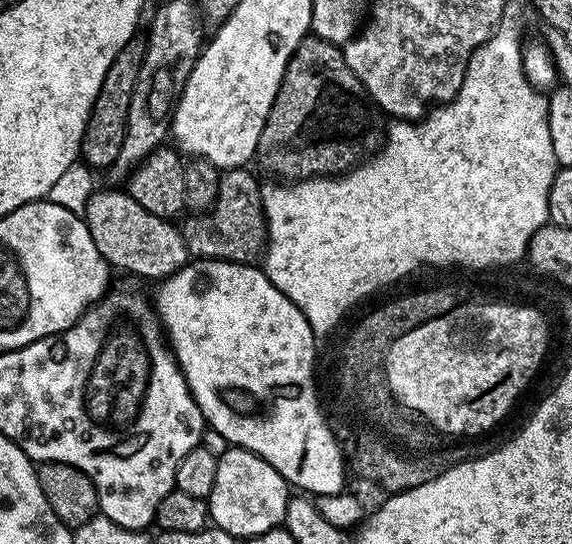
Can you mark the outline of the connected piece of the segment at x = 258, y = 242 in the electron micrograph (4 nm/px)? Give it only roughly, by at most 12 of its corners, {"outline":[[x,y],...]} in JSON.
{"outline":[[243,166],[209,212],[181,224],[188,253],[255,264],[267,246],[263,190]]}

